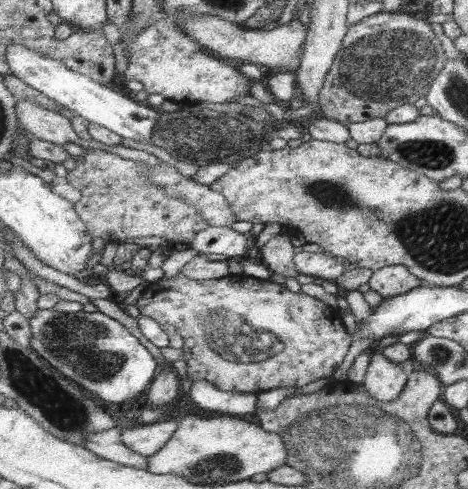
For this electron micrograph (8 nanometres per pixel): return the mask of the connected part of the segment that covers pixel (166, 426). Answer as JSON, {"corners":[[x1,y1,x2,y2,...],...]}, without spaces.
{"corners":[[178,417,164,422,126,426,122,431,122,442,135,453,145,455,148,458,166,446,178,427]]}

